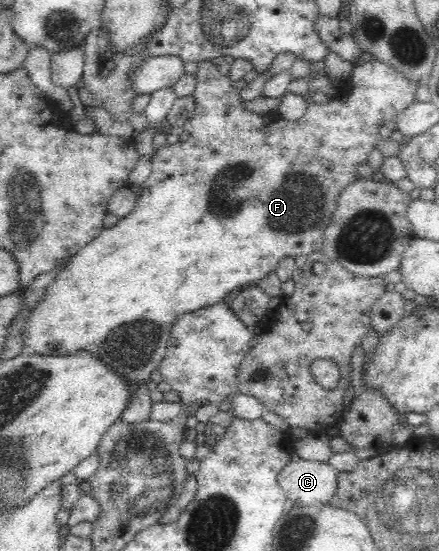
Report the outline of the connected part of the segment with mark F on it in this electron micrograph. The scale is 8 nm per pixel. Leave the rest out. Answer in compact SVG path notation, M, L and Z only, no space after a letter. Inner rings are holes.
M380 60L354 64L352 73L348 76L338 87L338 92L330 97L328 102L317 104L312 101L308 104L304 116L300 116L296 121L288 121L282 118L277 111L274 111L273 118L268 114L260 116L259 113L249 111L244 107L239 90L232 86L230 79L220 74L218 67L210 61L198 63L198 72L195 74L195 92L192 94L195 101L194 114L183 126L183 130L190 134L188 140L174 144L166 142L164 146L156 149L154 155L150 156L151 172L142 184L143 189L134 212L130 212L126 218L119 220L116 226L106 228L106 230L102 229L100 236L96 236L90 244L86 244L86 248L75 253L68 264L61 269L44 298L36 304L28 316L28 328L23 333L25 350L44 356L60 356L60 354L66 356L76 350L92 352L94 356L102 358L108 366L125 376L131 386L135 386L130 402L122 413L122 421L128 424L138 424L150 419L153 403L150 399L151 391L148 389L150 372L158 368L158 364L162 362L162 358L166 354L170 328L176 322L176 318L180 314L194 312L198 308L222 302L236 288L242 289L255 285L271 272L275 272L277 264L283 258L308 256L310 253L320 251L323 247L324 231L336 210L341 190L360 177L359 167L368 164L369 155L374 148L377 148L379 138L382 136L380 128L386 126L387 122L397 122L399 114L417 101L416 94L422 84L406 79L405 74Z

